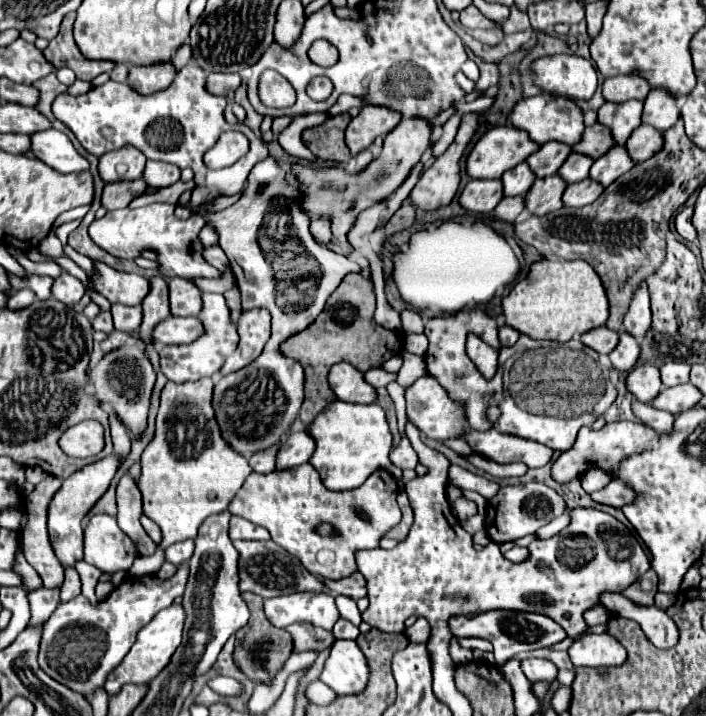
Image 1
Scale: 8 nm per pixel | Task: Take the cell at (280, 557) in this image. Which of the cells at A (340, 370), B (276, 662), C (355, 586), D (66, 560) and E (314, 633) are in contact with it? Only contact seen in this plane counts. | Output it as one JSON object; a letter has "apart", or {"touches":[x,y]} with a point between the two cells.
{"A":"apart","B":{"touches":[253,593]},"C":{"touches":[323,584]},"D":"apart","E":"apart"}

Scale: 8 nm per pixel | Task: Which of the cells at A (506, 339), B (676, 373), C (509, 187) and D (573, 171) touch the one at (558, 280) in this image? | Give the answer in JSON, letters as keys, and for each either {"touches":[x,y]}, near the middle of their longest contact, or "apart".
{"A":{"touches":[511,327]},"B":"apart","C":"apart","D":"apart"}

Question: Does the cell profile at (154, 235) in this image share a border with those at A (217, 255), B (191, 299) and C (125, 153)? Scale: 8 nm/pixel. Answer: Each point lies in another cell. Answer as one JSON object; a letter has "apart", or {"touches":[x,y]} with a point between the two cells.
{"A":{"touches":[209,264]},"B":{"touches":[180,277]},"C":"apart"}

